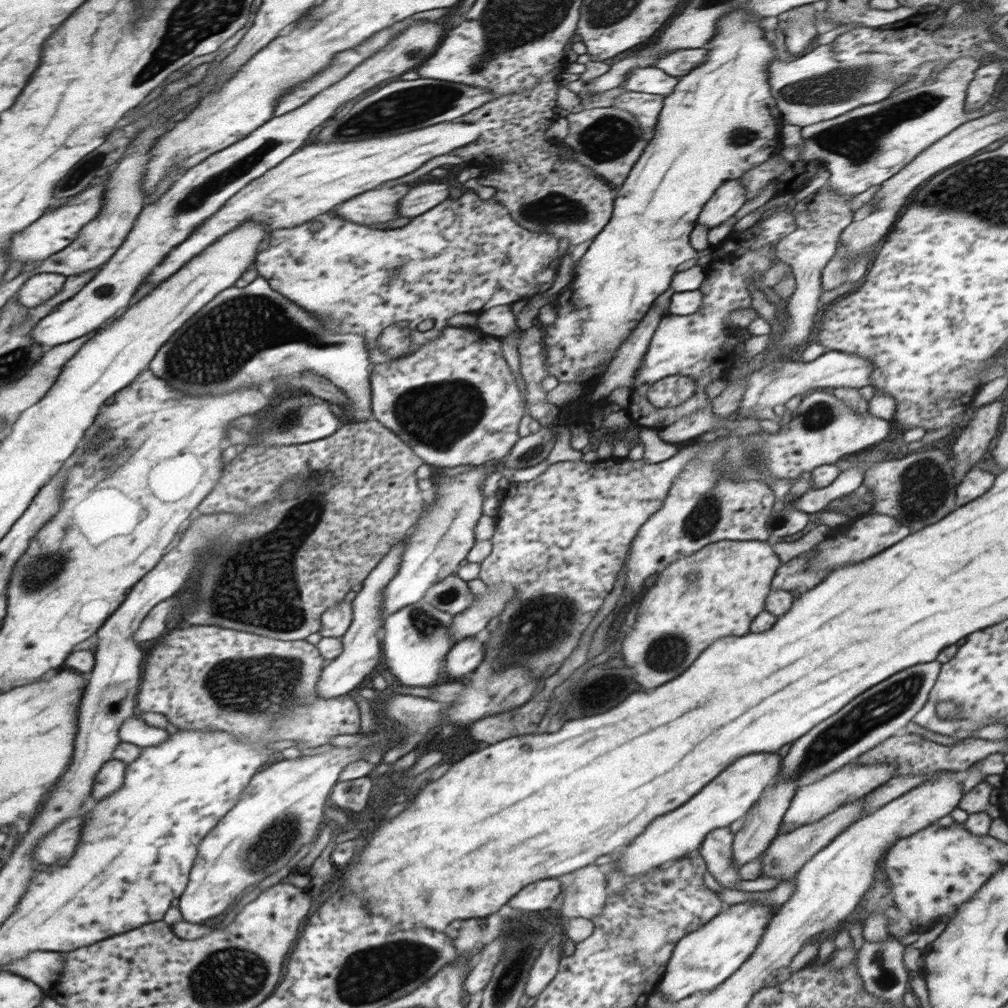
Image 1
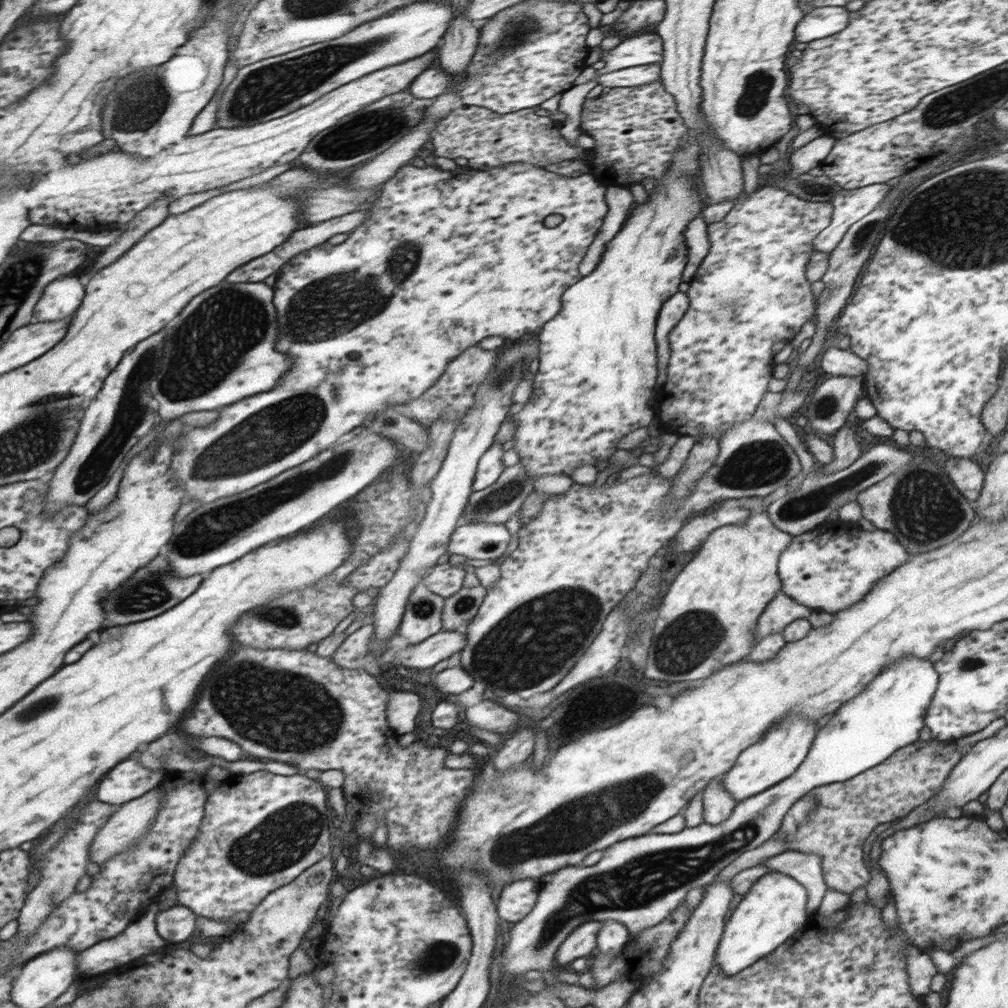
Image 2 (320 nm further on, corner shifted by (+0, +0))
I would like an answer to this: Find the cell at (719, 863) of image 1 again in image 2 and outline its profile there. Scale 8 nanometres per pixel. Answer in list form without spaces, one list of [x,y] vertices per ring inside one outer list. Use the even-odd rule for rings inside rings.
[[[722,777],[712,779],[703,790],[704,823],[717,825],[724,822],[737,805],[734,796],[724,788]]]

